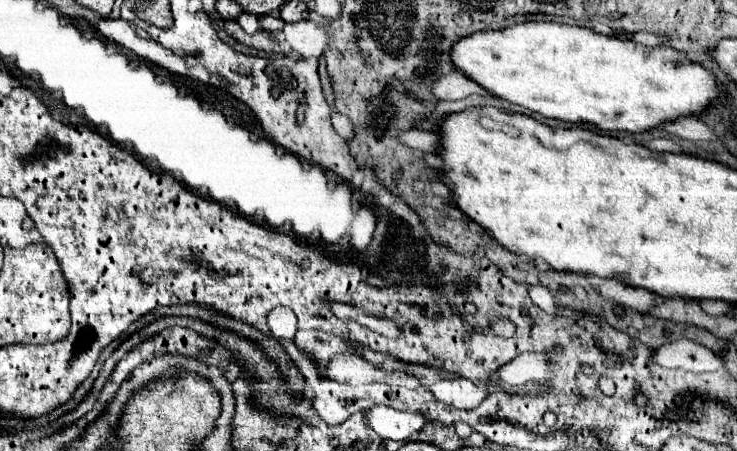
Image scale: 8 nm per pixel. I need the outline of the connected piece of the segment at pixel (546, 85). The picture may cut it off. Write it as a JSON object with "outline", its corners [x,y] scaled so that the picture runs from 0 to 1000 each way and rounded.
{"outline":[[[710,49],[682,67],[653,67],[626,80],[612,102],[609,124],[628,169],[658,195],[672,217],[710,235],[739,262],[772,275],[802,275],[826,293],[872,293],[921,257],[940,257],[957,244],[973,208],[978,208],[965,160],[948,142],[938,142],[929,120],[913,106],[862,102],[856,89],[837,89],[834,80],[810,75],[791,58],[753,49]]]}

